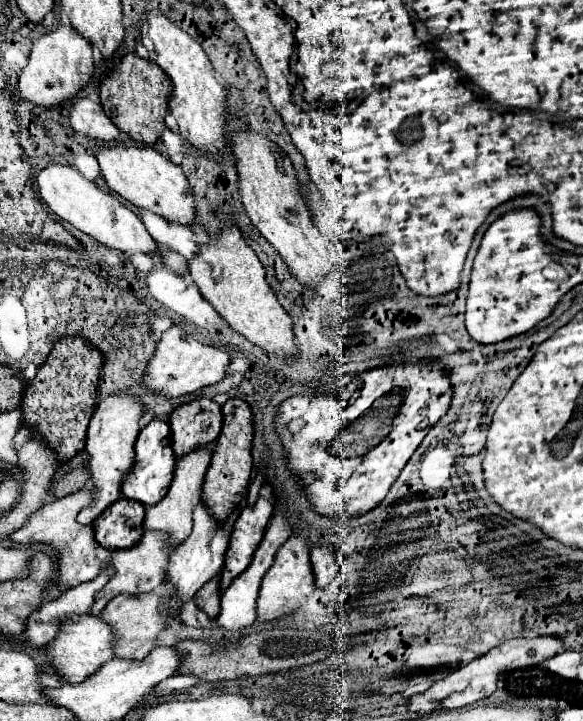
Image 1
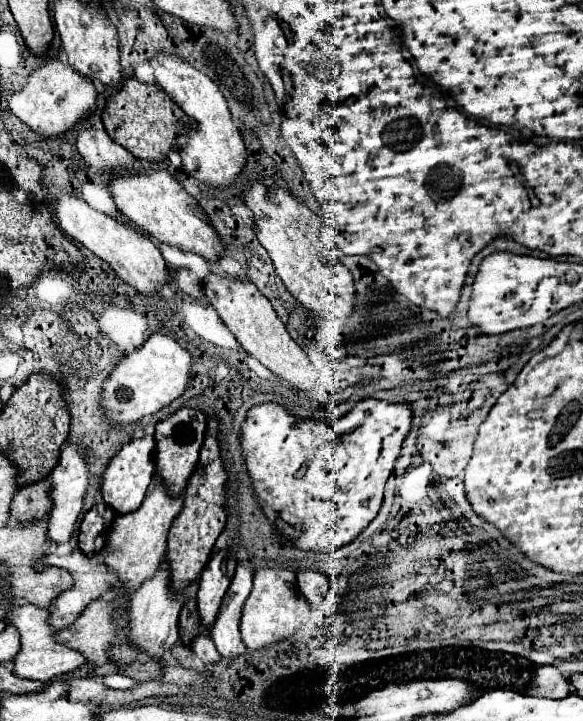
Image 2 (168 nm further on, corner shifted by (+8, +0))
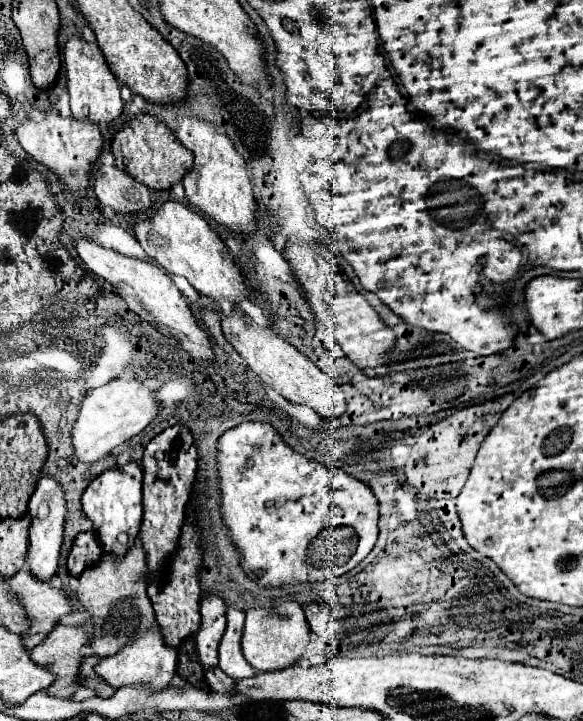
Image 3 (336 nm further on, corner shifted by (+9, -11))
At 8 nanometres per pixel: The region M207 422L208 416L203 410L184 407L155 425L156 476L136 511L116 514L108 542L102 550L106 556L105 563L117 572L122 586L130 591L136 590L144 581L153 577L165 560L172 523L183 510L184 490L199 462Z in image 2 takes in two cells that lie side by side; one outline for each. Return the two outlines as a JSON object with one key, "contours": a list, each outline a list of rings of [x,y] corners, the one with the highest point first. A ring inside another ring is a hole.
{"contours":[[[[184,407],[155,425],[156,475],[165,480],[168,492],[173,495],[184,494],[191,474],[195,471],[207,430],[207,422],[208,416],[203,413],[203,410]]],[[[156,475],[136,511],[124,515],[116,514],[102,553],[106,556],[105,563],[108,567],[119,575],[123,587],[134,591],[157,572],[167,554],[172,523],[183,510],[183,505],[184,494],[173,495],[168,492],[165,480]]]]}

